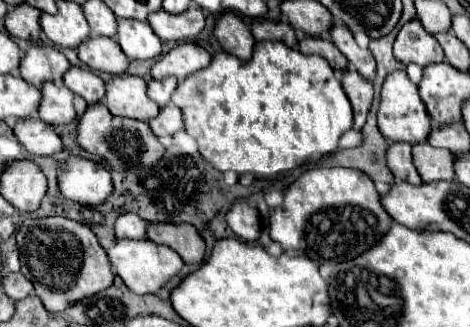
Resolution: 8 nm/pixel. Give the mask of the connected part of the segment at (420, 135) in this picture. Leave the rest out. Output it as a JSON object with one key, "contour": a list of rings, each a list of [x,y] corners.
{"contour":[[[394,70],[386,76],[380,92],[380,108],[378,108],[378,128],[384,134],[384,138],[392,142],[408,142],[418,144],[426,142],[430,134],[430,118],[426,114],[426,106],[418,96],[418,86],[410,82],[408,74],[404,70]]]}

